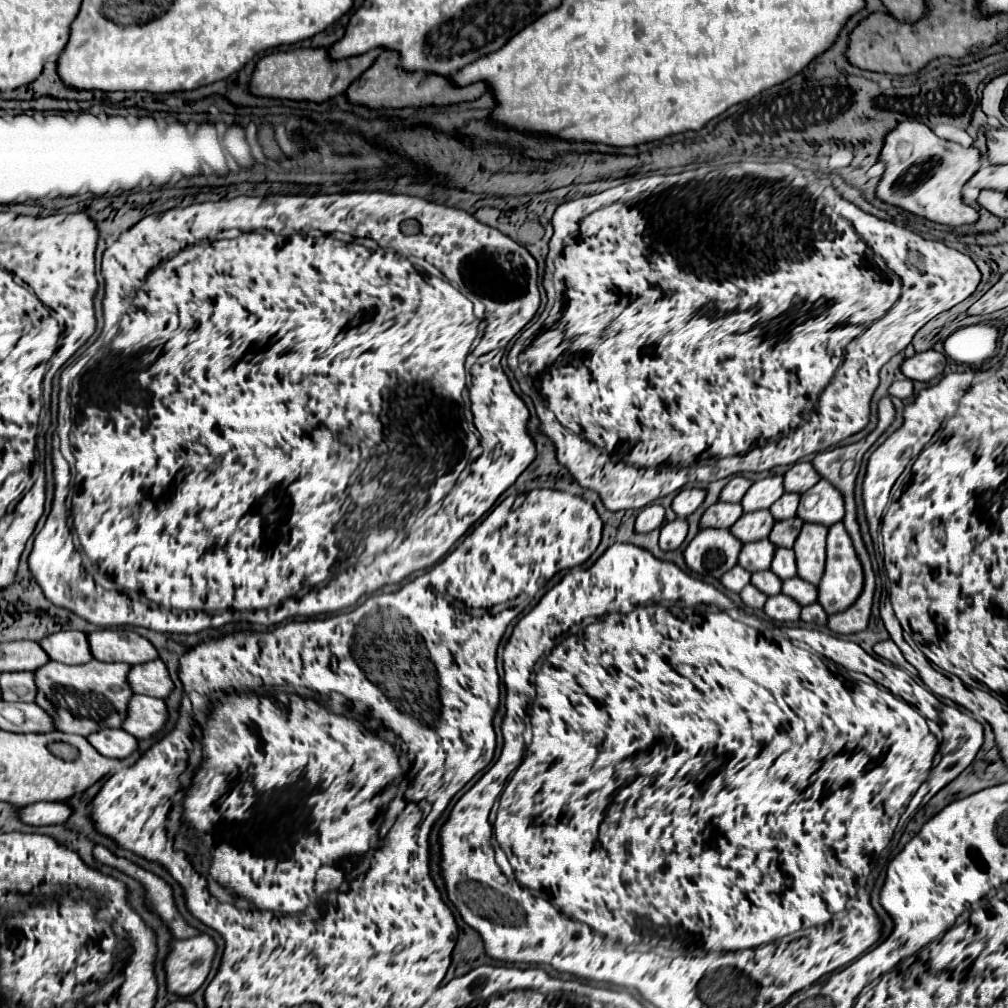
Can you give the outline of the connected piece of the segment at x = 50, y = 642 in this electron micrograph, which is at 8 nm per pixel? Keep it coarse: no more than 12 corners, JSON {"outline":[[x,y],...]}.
{"outline":[[57,632],[39,644],[51,660],[85,664],[93,658],[83,632]]}

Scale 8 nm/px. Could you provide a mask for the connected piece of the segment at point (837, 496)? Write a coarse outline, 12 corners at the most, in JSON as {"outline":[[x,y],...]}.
{"outline":[[819,480],[797,516],[829,528],[843,518],[841,492]]}

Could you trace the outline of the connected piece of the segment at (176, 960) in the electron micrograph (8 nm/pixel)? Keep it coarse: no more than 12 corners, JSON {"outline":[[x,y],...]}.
{"outline":[[205,934],[171,942],[167,992],[193,994],[205,982],[215,942]]}

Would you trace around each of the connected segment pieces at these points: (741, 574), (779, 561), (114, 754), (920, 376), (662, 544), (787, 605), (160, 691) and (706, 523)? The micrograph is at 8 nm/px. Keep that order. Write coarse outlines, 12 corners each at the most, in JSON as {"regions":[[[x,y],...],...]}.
{"regions":[[[733,566],[721,584],[737,594],[749,584],[751,574]],[[785,548],[775,550],[771,572],[781,580],[797,574],[795,554]],[[121,728],[93,732],[87,740],[107,758],[123,760],[137,740]],[[927,350],[901,364],[905,378],[929,382],[943,372],[947,358]],[[685,520],[667,522],[661,528],[659,548],[677,550],[687,536]],[[785,594],[767,598],[773,622],[797,622],[801,606]],[[161,660],[131,666],[133,694],[167,698],[173,682]],[[739,504],[709,506],[699,528],[731,528],[743,514]]]}

